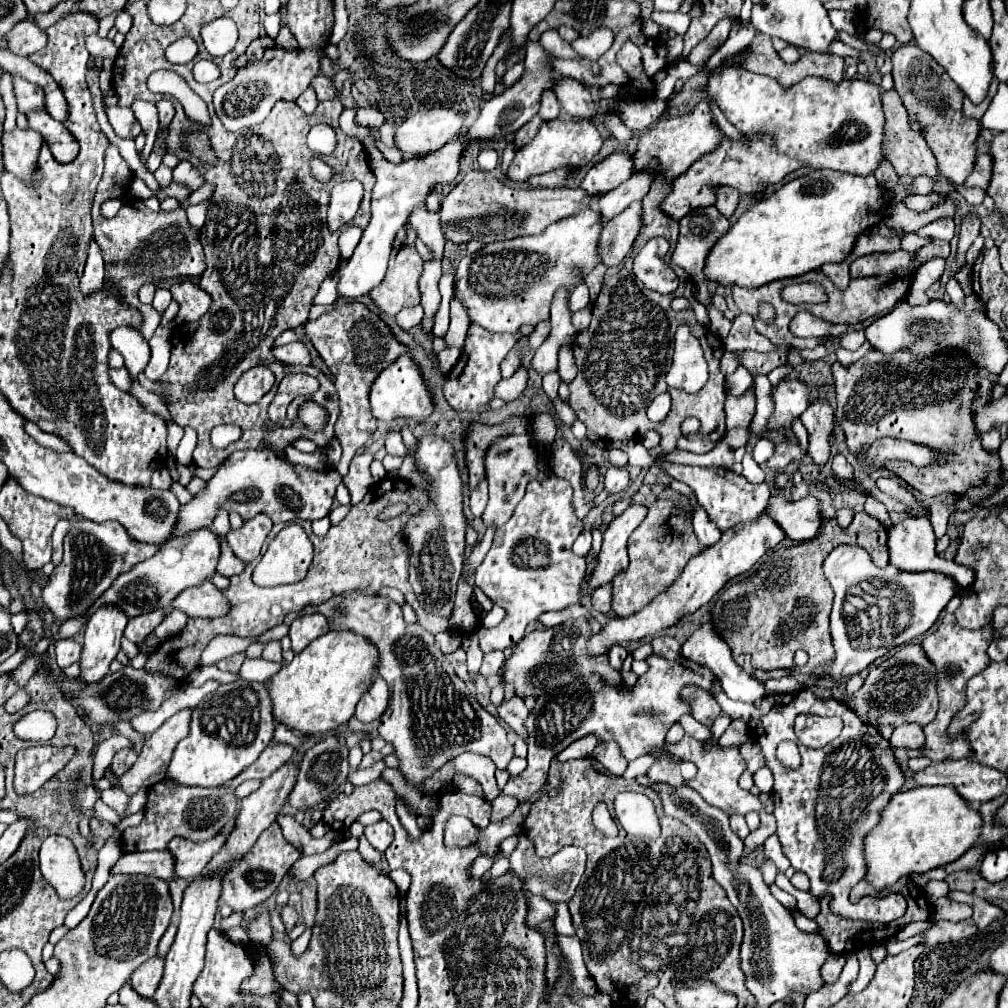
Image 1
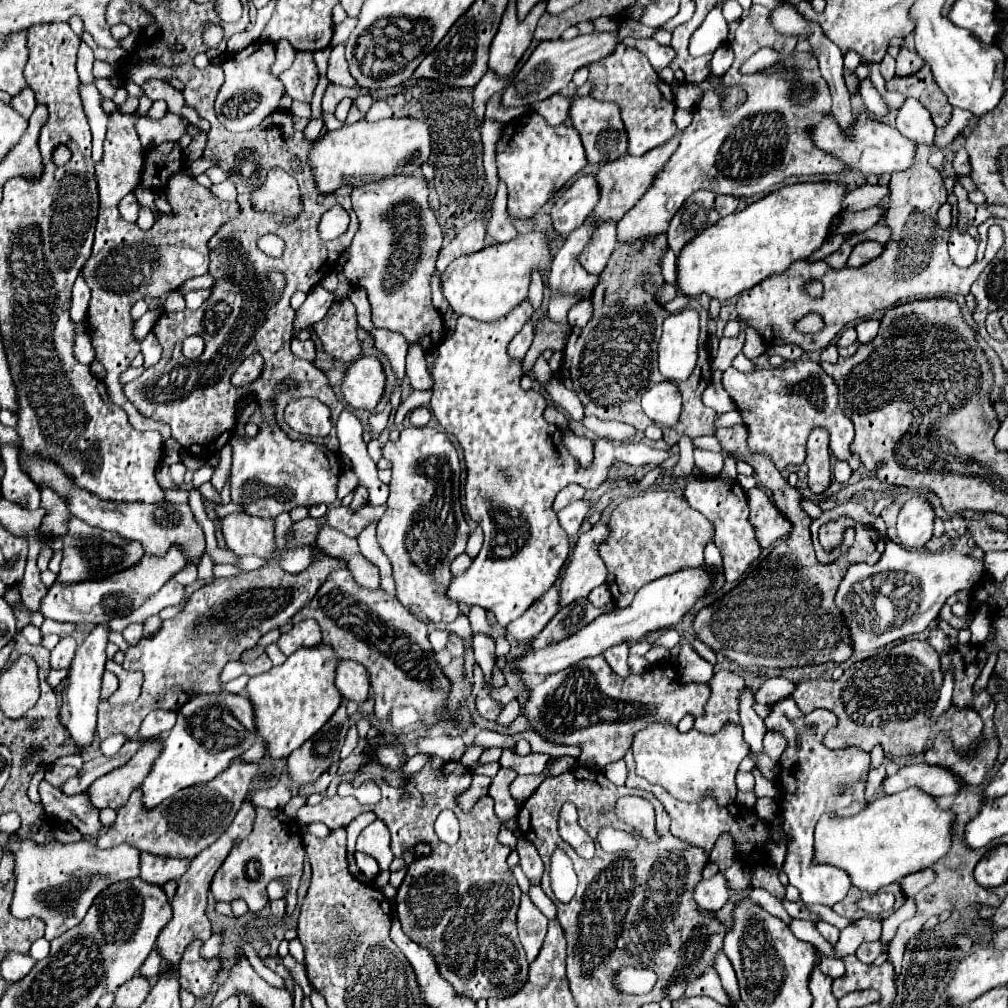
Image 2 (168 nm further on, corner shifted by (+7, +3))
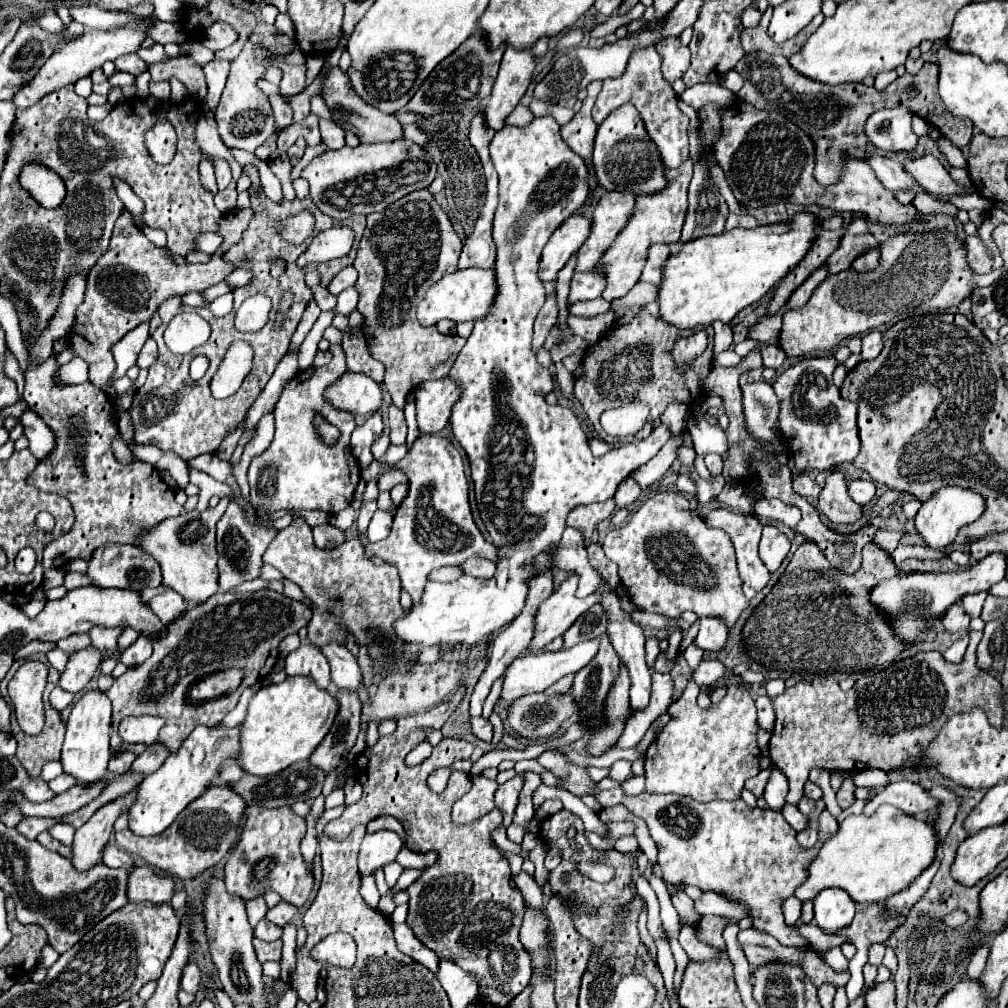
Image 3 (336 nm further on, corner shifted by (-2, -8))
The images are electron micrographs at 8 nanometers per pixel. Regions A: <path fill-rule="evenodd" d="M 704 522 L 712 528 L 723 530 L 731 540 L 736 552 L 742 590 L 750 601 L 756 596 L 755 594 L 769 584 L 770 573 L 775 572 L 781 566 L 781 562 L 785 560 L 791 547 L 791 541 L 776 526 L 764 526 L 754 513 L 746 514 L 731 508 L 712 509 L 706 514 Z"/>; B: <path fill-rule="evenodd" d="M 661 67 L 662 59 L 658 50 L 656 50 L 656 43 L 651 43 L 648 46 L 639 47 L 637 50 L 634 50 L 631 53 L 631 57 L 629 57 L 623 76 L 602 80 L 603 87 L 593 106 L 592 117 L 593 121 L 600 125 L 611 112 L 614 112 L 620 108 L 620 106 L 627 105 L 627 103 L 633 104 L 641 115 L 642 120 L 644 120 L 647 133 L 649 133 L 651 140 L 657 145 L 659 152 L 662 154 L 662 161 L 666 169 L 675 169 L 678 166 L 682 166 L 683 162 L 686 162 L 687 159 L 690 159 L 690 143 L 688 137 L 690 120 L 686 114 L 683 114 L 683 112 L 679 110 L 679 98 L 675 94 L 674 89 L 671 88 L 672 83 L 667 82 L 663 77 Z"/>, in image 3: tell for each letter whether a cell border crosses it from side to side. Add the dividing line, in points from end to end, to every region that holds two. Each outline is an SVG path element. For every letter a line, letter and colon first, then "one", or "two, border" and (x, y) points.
A: two, border (764, 526), (761, 531), (757, 553), (769, 573)
B: one

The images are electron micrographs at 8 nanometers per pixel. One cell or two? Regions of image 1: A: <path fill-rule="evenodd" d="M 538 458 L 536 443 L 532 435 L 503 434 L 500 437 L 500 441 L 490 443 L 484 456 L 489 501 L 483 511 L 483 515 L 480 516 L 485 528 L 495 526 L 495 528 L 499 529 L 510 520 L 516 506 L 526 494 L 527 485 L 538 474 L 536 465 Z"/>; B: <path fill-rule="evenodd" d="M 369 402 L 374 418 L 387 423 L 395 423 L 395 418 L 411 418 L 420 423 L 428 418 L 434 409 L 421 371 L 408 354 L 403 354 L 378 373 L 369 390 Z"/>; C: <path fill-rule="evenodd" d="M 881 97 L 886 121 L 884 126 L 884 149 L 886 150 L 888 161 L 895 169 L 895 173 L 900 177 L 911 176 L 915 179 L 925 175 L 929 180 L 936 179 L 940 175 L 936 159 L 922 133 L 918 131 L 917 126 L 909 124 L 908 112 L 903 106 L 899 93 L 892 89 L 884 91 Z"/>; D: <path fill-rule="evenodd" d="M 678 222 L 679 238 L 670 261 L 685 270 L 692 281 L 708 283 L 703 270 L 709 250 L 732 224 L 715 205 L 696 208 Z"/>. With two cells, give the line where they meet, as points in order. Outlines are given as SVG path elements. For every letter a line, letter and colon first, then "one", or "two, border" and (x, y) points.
A: one
B: one
C: one
D: one

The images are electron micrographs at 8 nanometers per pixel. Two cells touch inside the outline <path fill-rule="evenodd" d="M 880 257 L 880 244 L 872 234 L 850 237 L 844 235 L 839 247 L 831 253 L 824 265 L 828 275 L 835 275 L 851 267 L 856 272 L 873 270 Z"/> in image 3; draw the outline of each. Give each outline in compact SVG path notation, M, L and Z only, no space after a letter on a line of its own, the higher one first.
M871 233L856 237L846 236L845 234L840 240L839 247L824 262L828 275L839 274L842 270L848 270L855 258L861 255L863 251L876 247L880 247L880 244Z
M880 247L870 248L870 250L863 251L861 255L855 258L850 267L856 272L868 272L878 265L879 257Z

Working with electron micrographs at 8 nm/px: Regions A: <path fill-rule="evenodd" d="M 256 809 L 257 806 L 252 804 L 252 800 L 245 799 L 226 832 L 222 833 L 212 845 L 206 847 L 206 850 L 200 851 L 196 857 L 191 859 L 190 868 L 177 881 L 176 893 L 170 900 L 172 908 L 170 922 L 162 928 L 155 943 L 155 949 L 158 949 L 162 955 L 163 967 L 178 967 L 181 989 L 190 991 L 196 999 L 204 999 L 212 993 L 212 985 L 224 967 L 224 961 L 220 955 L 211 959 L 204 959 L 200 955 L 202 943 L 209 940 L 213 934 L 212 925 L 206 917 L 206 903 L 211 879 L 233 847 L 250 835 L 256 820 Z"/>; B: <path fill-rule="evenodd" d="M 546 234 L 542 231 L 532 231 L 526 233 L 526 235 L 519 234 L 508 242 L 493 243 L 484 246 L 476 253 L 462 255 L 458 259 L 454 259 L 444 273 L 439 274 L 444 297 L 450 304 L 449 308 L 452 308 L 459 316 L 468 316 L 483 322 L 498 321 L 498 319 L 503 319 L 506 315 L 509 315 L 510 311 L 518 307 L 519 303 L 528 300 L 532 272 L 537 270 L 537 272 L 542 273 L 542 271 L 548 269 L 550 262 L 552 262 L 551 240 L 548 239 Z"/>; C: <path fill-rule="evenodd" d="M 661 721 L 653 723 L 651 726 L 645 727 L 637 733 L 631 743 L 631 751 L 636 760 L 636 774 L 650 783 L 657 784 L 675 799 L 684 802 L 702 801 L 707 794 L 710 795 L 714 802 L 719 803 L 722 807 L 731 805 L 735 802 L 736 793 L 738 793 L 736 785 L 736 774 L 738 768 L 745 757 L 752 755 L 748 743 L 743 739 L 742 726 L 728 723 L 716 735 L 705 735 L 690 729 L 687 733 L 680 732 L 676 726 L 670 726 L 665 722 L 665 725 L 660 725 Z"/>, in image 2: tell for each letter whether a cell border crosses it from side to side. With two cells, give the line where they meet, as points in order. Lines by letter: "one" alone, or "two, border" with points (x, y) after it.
A: two, border (203, 941), (197, 938), (192, 940), (182, 952), (178, 966)
B: one
C: one

